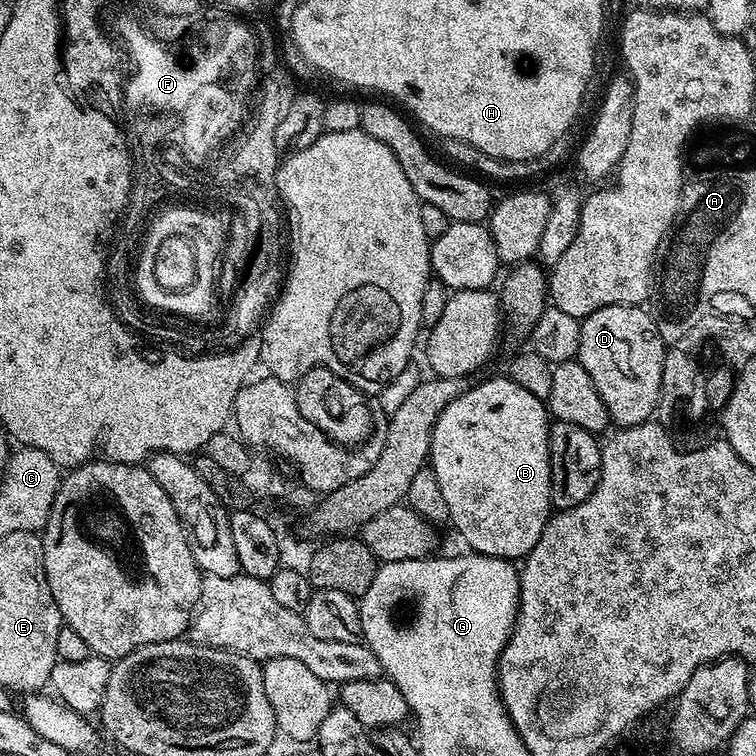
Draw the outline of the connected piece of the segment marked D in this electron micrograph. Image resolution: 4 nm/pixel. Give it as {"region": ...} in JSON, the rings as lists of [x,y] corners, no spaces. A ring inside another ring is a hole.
{"region":[[[635,304],[602,306],[580,320],[576,359],[590,374],[594,390],[608,411],[609,421],[617,429],[638,426],[653,419],[660,402],[662,362],[666,345],[658,334],[651,315]]]}

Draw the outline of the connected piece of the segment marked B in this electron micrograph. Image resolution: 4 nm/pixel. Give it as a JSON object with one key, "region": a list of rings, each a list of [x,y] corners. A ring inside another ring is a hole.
{"region":[[[500,374],[497,380],[484,380],[481,384],[473,383],[436,420],[434,434],[432,435],[432,450],[430,453],[430,467],[432,473],[438,478],[438,486],[442,486],[442,498],[446,498],[448,519],[451,527],[460,531],[460,536],[469,545],[471,551],[481,556],[497,556],[503,560],[513,562],[523,561],[524,557],[534,550],[538,538],[542,538],[542,530],[546,526],[550,513],[553,511],[552,495],[550,494],[550,450],[548,449],[548,430],[550,427],[550,413],[545,401],[534,398],[530,390],[518,386],[518,382],[508,379],[507,375]]]}

